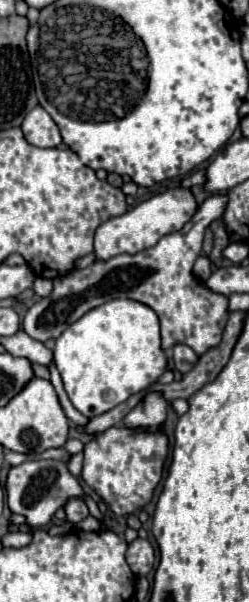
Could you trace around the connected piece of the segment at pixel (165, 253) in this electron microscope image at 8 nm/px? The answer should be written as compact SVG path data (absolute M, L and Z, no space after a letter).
M222 194L208 196L180 232L162 236L152 248L138 254L118 254L104 262L98 260L84 270L54 278L54 290L26 312L24 332L34 340L46 342L48 338L58 338L66 326L82 318L88 310L114 298L130 298L150 306L158 314L164 350L178 342L188 344L196 354L204 354L210 346L218 346L218 338L222 336L228 318L228 298L196 280L192 264L200 256L204 230L212 220L222 216L226 202L228 198Z

